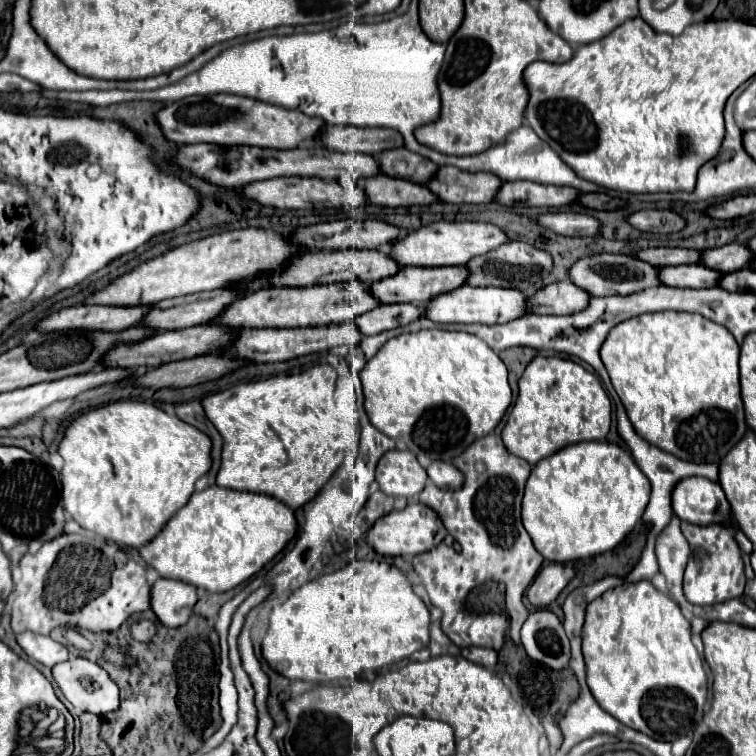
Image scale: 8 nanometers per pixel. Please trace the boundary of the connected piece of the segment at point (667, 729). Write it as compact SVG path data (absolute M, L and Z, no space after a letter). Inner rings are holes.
M641 580L641 582L635 582L635 584L623 582L621 586L607 590L605 594L601 594L593 602L589 602L581 638L583 638L583 658L585 658L585 668L587 668L585 680L587 680L587 686L589 686L591 694L593 694L593 698L597 700L597 704L605 712L609 712L621 724L625 724L625 726L629 726L629 728L633 728L637 732L643 732L649 738L657 738L657 740L665 740L665 742L673 742L673 740L677 740L681 736L687 736L687 734L691 734L695 730L697 722L701 722L701 718L703 718L705 700L707 700L707 676L705 676L705 670L703 670L703 656L702 652L699 652L693 646L693 626L691 626L691 621L681 614L679 606L667 594L659 592L649 580Z

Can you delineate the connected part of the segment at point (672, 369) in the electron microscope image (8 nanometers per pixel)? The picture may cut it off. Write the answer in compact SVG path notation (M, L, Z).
M649 312L617 324L601 346L601 360L611 376L627 416L647 442L689 462L719 462L745 434L739 394L739 344L725 326L691 312Z

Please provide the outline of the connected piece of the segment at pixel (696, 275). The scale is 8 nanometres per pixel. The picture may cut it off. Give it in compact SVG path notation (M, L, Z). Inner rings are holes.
M685 264L685 266L663 266L657 270L657 278L663 286L709 288L717 286L719 274L701 264Z

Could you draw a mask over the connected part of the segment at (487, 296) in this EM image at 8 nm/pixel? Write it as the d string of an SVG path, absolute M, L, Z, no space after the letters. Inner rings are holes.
M459 286L447 294L439 294L433 300L425 302L425 318L433 322L463 322L463 324L501 324L513 318L519 318L525 312L525 296L517 290L505 288L473 288L473 286Z

